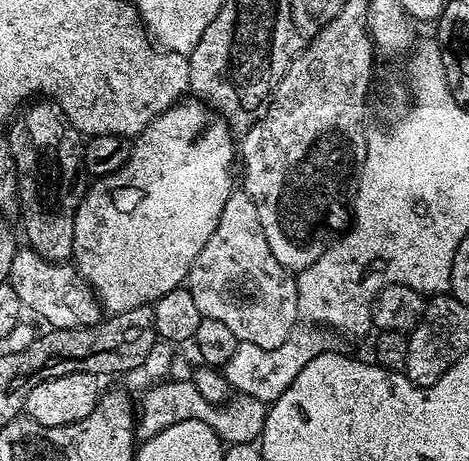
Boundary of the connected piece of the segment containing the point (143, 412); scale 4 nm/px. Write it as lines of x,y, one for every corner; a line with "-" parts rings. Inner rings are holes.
172,380
158,382
143,393
142,404
138,406
136,435
139,441
146,441
167,426
184,421
206,421
214,428
220,440
227,445
255,443
264,431
269,414
267,401
253,398
248,394
235,393
228,404
212,405
206,402
192,381

